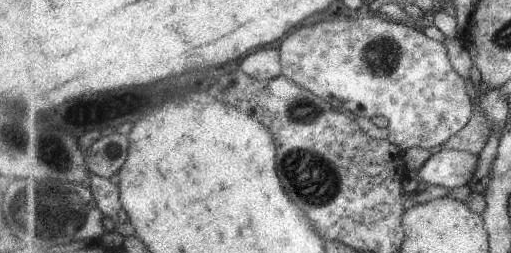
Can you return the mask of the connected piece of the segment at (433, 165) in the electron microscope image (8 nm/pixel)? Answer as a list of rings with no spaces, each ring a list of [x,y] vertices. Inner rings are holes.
[[[443,148],[412,171],[408,189],[414,187],[413,183],[423,183],[423,181],[429,185],[463,187],[473,179],[477,167],[479,167],[479,156],[461,150]]]

